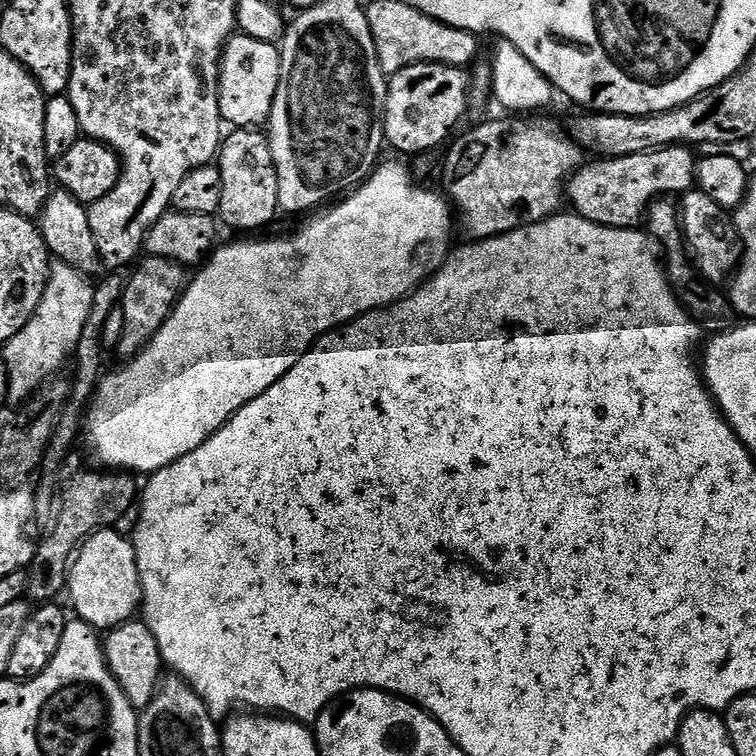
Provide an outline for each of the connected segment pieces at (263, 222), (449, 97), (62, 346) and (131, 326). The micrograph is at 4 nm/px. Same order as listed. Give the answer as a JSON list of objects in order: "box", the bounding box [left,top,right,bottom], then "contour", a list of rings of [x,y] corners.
[{"box":[218,130,280,234],"contour":[[[232,130],[223,137],[218,153],[218,167],[222,182],[219,219],[237,228],[237,233],[252,234],[255,228],[264,228],[275,216],[278,216],[280,203],[278,202],[278,178],[272,157],[272,147],[268,144],[268,137],[260,130]]]},{"box":[384,64,470,154],"contour":[[[415,64],[401,72],[391,73],[388,92],[384,96],[385,141],[389,145],[392,143],[398,151],[412,152],[411,154],[439,149],[439,144],[444,139],[447,141],[457,131],[455,128],[459,126],[460,119],[468,108],[468,92],[470,96],[469,73],[462,68],[451,68],[448,64]]]},{"box":[2,266,96,406],"contour":[[[56,266],[51,269],[44,287],[42,298],[34,310],[34,314],[3,345],[2,363],[8,371],[7,403],[19,406],[29,399],[45,382],[64,364],[64,359],[71,357],[76,350],[78,338],[82,338],[82,326],[86,326],[86,317],[90,314],[90,306],[96,293],[93,281],[85,273],[73,268]]]},{"box":[114,256,186,358],"contour":[[[148,256],[141,259],[135,268],[136,273],[124,284],[124,295],[119,302],[123,317],[122,334],[114,345],[114,351],[124,356],[123,358],[139,354],[152,341],[154,334],[158,334],[158,330],[167,322],[168,315],[176,307],[177,299],[186,284],[185,269],[173,260]]]}]

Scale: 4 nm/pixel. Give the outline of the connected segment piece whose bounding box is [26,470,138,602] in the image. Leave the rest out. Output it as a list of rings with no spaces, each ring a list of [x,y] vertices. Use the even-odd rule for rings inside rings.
[[[99,470],[100,472],[76,472],[64,488],[58,492],[58,507],[54,513],[52,529],[44,536],[44,541],[35,545],[32,562],[28,565],[29,601],[52,602],[56,595],[63,593],[68,586],[68,570],[74,553],[84,541],[90,539],[95,532],[104,528],[115,529],[116,524],[128,511],[133,511],[138,500],[138,484],[135,484],[129,473],[120,470]]]

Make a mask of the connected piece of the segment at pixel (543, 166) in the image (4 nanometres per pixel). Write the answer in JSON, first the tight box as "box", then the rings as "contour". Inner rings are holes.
{"box":[439,118,586,242],"contour":[[[536,118],[508,119],[512,120],[488,120],[470,129],[465,136],[457,135],[439,169],[439,187],[454,209],[459,231],[461,228],[472,242],[501,236],[510,230],[542,222],[547,216],[557,215],[561,211],[560,203],[563,205],[566,200],[568,177],[586,160],[580,145],[567,131],[560,132],[556,125],[546,120],[532,120]]]}

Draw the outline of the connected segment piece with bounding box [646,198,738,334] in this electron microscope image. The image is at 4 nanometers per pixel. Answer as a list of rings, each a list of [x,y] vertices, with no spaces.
[[[672,198],[653,200],[646,213],[646,232],[653,241],[660,243],[664,251],[662,255],[662,267],[668,278],[668,285],[672,287],[677,302],[683,306],[685,312],[692,315],[693,320],[708,334],[730,332],[737,327],[738,317],[734,306],[728,300],[727,295],[719,287],[713,286],[696,271],[686,255],[684,246],[684,230],[680,227],[681,211],[677,201]]]

